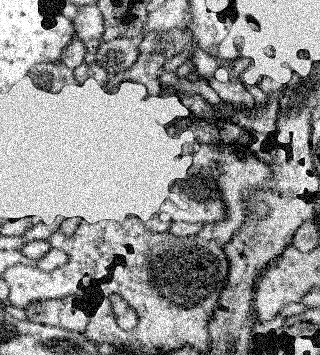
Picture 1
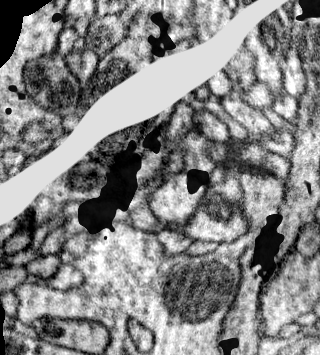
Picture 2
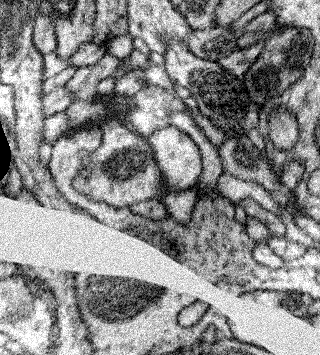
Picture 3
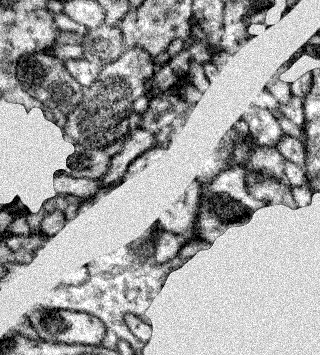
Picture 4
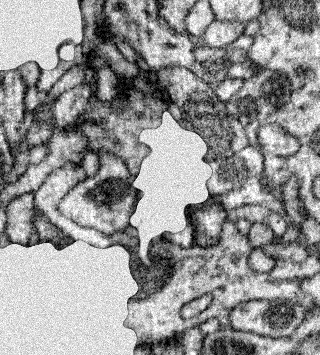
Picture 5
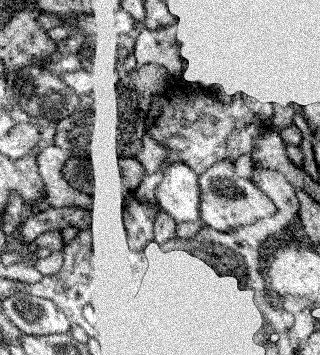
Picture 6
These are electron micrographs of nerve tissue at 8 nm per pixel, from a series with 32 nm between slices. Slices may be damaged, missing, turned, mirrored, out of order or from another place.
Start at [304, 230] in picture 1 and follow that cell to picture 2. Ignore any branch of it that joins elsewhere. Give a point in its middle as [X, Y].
[310, 239]

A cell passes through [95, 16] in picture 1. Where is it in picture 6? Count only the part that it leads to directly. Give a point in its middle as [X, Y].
[120, 23]

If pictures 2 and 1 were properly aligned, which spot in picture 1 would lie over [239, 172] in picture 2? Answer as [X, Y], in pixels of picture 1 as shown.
[225, 154]

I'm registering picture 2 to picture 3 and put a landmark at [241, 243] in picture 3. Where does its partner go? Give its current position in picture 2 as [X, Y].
[95, 267]

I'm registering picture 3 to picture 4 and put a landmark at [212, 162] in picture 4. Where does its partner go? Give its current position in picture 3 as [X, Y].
[135, 119]

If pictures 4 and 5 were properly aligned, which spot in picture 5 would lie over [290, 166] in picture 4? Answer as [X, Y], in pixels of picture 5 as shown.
[45, 145]

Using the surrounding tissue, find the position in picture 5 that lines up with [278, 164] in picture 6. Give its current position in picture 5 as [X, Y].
[52, 165]

